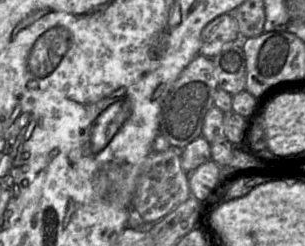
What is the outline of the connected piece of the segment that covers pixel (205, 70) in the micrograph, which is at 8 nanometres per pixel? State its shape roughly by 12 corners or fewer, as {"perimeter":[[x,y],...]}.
{"perimeter":[[198,54],[163,102],[159,133],[183,150],[214,106],[212,58]]}

